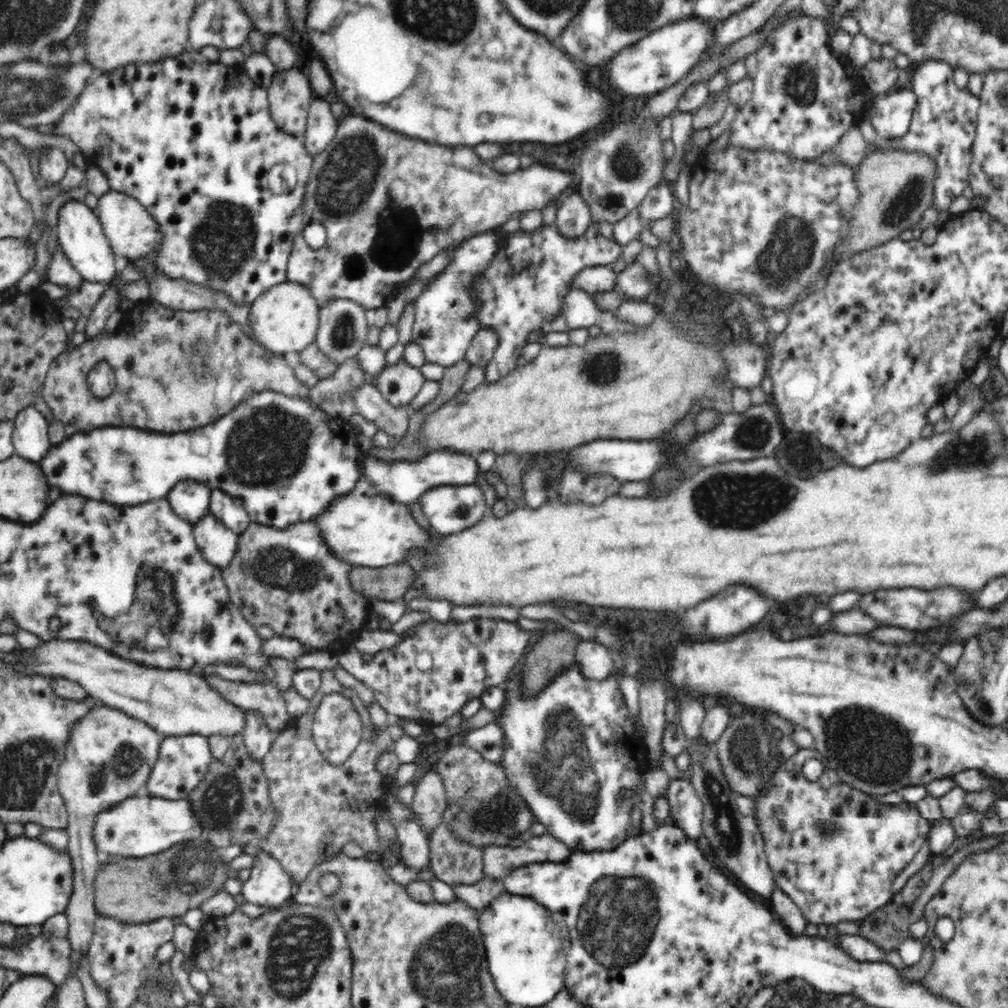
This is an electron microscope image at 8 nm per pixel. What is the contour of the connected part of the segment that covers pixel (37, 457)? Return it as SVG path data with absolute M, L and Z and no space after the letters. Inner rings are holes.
M35 408L21 410L14 419L12 444L16 455L39 463L52 444L46 416Z

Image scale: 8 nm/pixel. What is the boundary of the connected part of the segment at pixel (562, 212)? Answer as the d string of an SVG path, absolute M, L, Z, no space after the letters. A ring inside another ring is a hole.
M578 191L569 195L557 208L556 225L567 238L580 237L592 224L591 212Z

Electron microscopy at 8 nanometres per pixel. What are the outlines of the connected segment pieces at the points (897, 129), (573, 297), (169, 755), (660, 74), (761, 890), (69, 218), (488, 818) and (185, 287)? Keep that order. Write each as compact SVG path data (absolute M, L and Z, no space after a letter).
M905 88L902 91L894 92L894 94L878 95L871 106L870 122L876 130L877 139L892 141L909 133L910 122L912 122L914 113L917 112L918 96L914 94L914 91Z
M574 288L564 298L562 316L566 319L568 329L588 328L593 324L602 328L604 320L614 318L612 313L601 311L596 306L591 293Z
M190 734L179 737L164 737L161 742L159 757L153 766L149 780L141 790L141 794L157 795L160 798L178 800L188 798L190 790L198 786L203 774L213 759L208 744L208 736L202 734Z
M682 21L655 30L608 59L608 86L612 90L620 88L624 96L652 96L652 92L662 92L680 82L681 78L690 72L702 54L710 48L712 38L714 33L707 32L706 28L694 21Z
M701 735L692 738L689 748L691 775L690 782L696 789L697 795L703 802L704 836L716 854L718 860L738 878L748 890L758 894L760 898L770 898L776 887L773 870L770 868L763 843L763 836L752 817L740 813L736 803L737 793L732 790L730 783L723 773L719 755L712 744L707 744Z
M70 199L59 208L57 226L59 245L78 271L80 278L109 286L117 274L115 254L103 234L103 226L99 224L94 210L90 209L84 201Z
M453 745L434 765L443 780L446 802L456 801L464 807L458 820L454 820L456 835L464 841L485 848L490 845L508 847L520 832L528 831L534 818L526 801L514 792L506 780L499 763L486 760L478 751L466 745Z
M156 280L149 286L151 296L160 304L178 310L220 310L232 315L234 322L241 325L247 336L252 337L251 329L247 324L247 315L250 314L250 304L231 304L227 296L210 294L205 288L183 280Z

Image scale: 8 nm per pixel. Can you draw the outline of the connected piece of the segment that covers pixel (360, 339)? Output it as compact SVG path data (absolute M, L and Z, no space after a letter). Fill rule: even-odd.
M337 299L330 302L328 306L319 309L318 330L314 343L333 365L338 363L340 366L358 354L358 351L365 344L369 330L370 317L367 309L348 299Z

